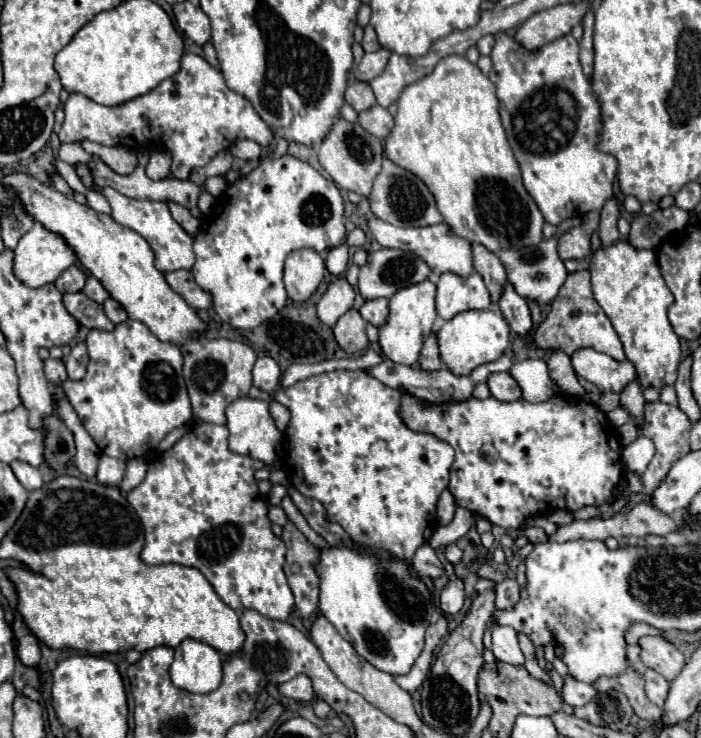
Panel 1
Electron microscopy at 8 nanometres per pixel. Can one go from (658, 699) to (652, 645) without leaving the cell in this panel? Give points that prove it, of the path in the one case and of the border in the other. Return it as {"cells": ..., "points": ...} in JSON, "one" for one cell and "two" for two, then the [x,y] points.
{"cells":"two","points":[[642,668],[648,667],[655,670],[671,683]]}

